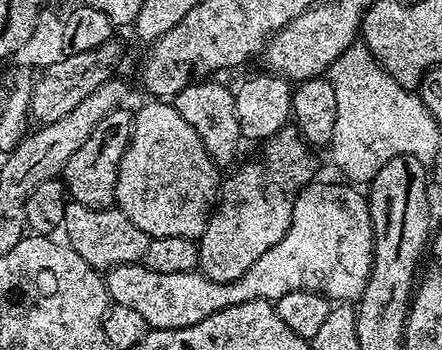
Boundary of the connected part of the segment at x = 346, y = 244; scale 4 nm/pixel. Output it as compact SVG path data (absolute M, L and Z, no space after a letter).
M314 181L308 187L302 189L301 194L293 202L293 216L291 225L279 241L279 245L271 245L243 277L239 277L230 283L216 283L207 276L197 271L187 273L155 273L155 269L146 267L144 262L128 263L111 267L104 272L105 288L109 290L109 298L113 303L128 305L135 309L153 329L183 329L187 325L195 325L211 313L219 313L231 305L239 305L243 301L255 301L256 299L268 299L276 301L288 291L320 291L328 295L333 301L357 301L360 300L363 289L369 280L369 274L373 268L373 226L369 216L369 204L366 196L356 191L356 186L348 182L320 183Z

